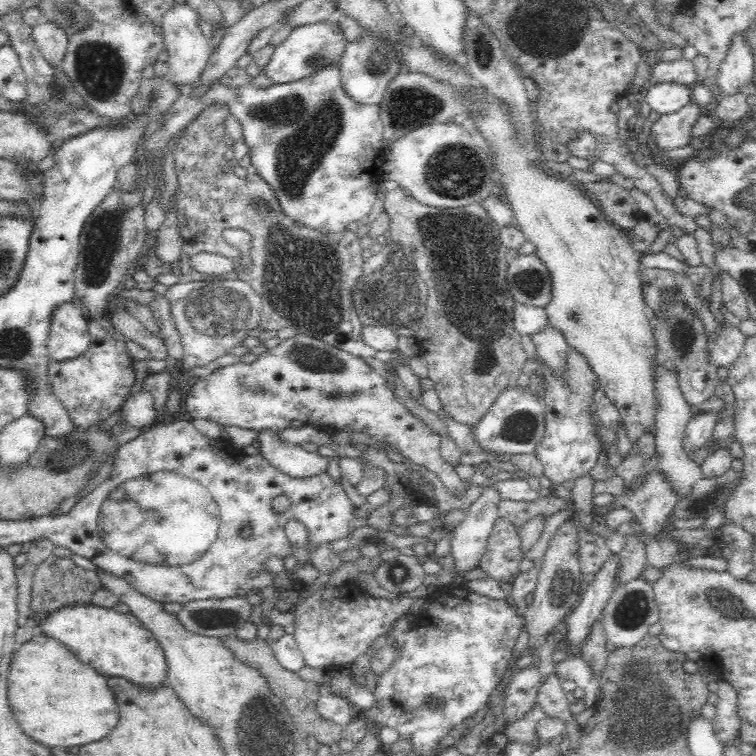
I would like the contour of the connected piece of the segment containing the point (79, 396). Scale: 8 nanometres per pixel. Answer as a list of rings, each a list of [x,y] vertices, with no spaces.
[[[106,317],[88,319],[89,347],[83,355],[67,361],[49,361],[46,372],[51,390],[60,401],[76,428],[82,431],[110,418],[130,396],[136,382],[132,363],[134,359],[126,351],[126,338],[114,332]]]

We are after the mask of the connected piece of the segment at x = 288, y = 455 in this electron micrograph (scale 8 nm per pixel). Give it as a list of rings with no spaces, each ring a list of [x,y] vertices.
[[[259,431],[261,456],[277,471],[292,479],[326,474],[328,459],[317,452],[304,450],[300,445],[282,441],[276,431]]]

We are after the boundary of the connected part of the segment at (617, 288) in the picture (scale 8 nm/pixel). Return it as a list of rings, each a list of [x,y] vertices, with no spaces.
[[[492,95],[487,96],[487,104],[487,109],[475,118],[473,124],[480,132],[479,139],[486,140],[492,151],[493,165],[500,175],[497,177],[506,191],[518,227],[522,229],[526,241],[536,246],[535,254],[552,273],[552,300],[544,308],[548,323],[564,333],[567,344],[589,360],[597,374],[599,386],[616,406],[628,438],[635,444],[644,430],[652,428],[654,431],[655,428],[656,399],[650,358],[660,353],[656,348],[653,322],[641,289],[639,253],[632,249],[627,233],[607,222],[608,218],[601,214],[578,183],[537,167],[535,160],[540,159],[537,148],[522,149],[514,145],[514,129],[508,121],[506,105]]]

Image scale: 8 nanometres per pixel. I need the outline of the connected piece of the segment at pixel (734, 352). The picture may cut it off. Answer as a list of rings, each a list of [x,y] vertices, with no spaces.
[[[725,322],[714,343],[709,346],[709,360],[719,367],[728,368],[739,356],[748,337],[738,327]]]

